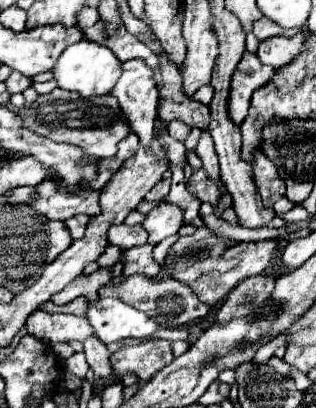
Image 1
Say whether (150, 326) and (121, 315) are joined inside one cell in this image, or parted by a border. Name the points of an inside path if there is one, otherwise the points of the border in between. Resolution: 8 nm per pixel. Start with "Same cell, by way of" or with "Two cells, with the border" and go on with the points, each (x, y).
Same cell, by way of (126, 317)

